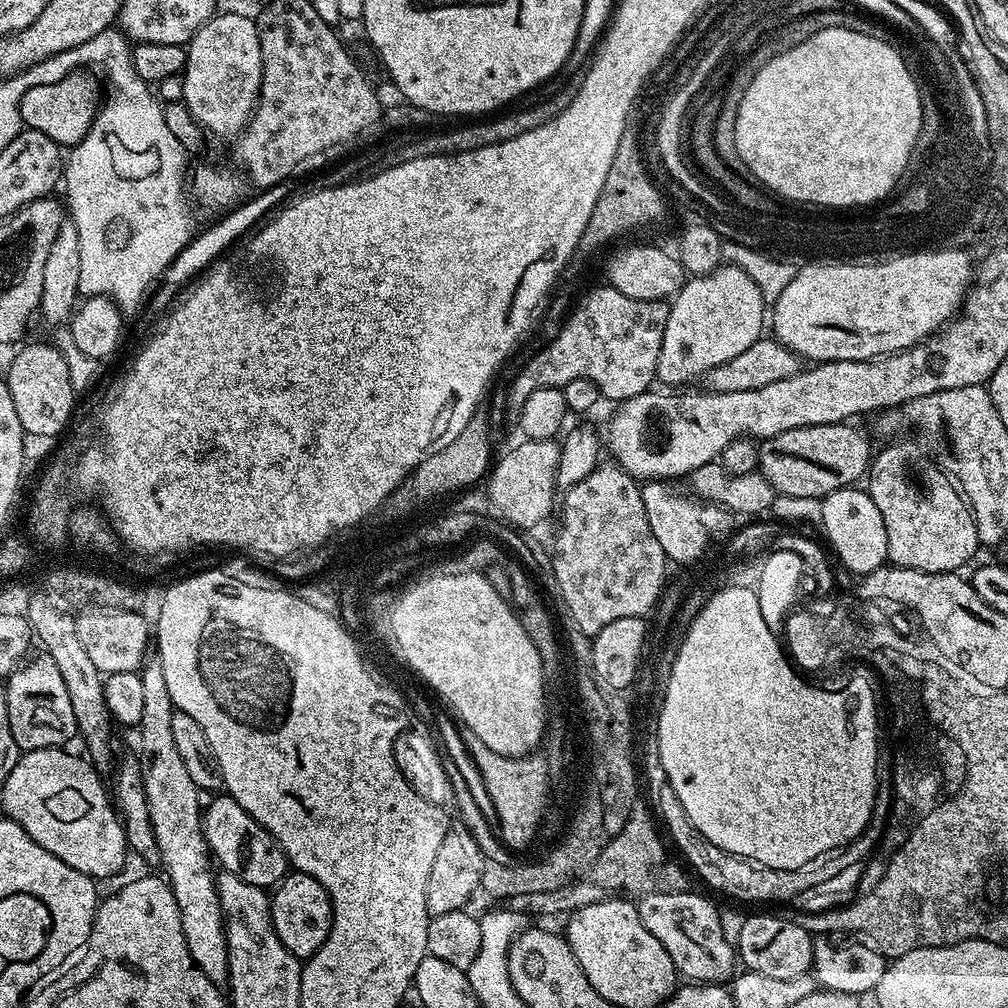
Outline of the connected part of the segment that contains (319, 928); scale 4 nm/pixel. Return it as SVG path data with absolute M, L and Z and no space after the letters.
M292 870L276 885L270 899L274 930L282 946L297 958L313 956L327 942L332 929L332 900L322 882L310 874Z

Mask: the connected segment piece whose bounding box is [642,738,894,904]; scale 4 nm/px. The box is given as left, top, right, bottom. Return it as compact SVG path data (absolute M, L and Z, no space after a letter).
M655 738L649 739L648 745L644 748L642 772L643 775L644 772L648 775L648 788L652 791L653 798L656 799L656 808L660 811L660 816L664 819L664 824L668 827L668 832L672 835L677 850L684 855L685 861L683 860L683 863L689 869L692 867L714 891L721 892L722 895L729 896L732 900L753 900L756 904L772 904L775 900L792 902L796 895L805 889L809 889L810 886L817 885L818 882L825 881L826 878L834 877L834 874L841 873L842 870L846 869L846 866L855 863L864 864L867 861L867 856L869 859L880 843L880 837L888 823L894 795L891 787L888 787L892 783L892 769L889 761L887 759L884 761L884 758L877 759L876 782L880 787L877 787L872 817L868 823L868 828L863 834L858 838L854 838L843 848L827 853L823 858L806 866L794 870L778 870L770 866L756 864L752 860L744 860L741 856L735 856L718 846L714 846L714 842L706 839L693 826L690 818L686 818L686 810L682 810L682 802L678 802L678 794L674 794L674 790L666 778L666 770L662 770L660 755L658 754L658 742Z

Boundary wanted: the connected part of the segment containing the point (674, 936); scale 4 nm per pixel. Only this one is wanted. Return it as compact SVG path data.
M692 891L655 892L639 897L635 905L640 924L662 942L666 954L670 954L670 962L674 962L677 973L685 981L724 984L731 981L737 971L738 953L733 941L722 934L721 909Z

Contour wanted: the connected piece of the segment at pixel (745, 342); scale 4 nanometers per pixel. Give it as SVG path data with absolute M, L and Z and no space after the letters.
M728 262L723 266L716 268L713 272L707 272L704 276L692 276L685 279L684 284L680 287L680 291L676 293L671 301L668 309L668 317L666 318L666 334L662 334L662 350L658 354L658 366L656 367L656 380L664 384L688 384L691 380L703 377L712 368L717 368L722 362L730 362L730 358L738 358L738 354L742 354L742 350L749 348L754 341L761 339L763 328L766 328L766 301L762 293L758 290L758 286L754 286L754 282L750 278L750 274L746 274L735 264Z

